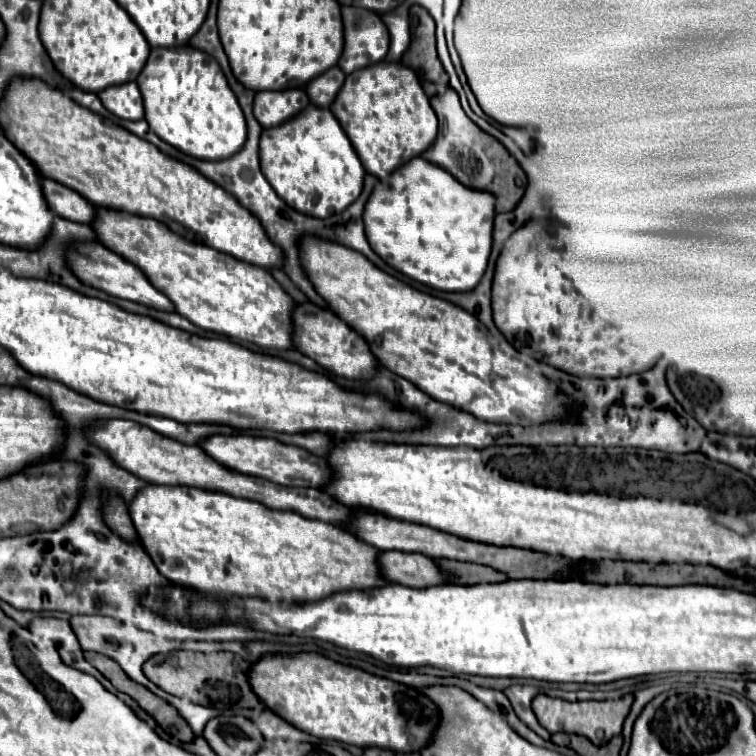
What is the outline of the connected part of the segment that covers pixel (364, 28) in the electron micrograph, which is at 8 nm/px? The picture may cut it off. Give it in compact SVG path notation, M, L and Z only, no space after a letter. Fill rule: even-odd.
M343 5L341 17L345 47L337 65L345 73L353 73L355 69L363 69L375 61L381 61L389 51L389 33L379 13Z

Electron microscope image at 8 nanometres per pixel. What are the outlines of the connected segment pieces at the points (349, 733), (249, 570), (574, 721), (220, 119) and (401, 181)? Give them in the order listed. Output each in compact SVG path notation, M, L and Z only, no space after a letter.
M267 653L255 661L247 673L247 681L255 695L279 717L295 725L297 729L311 733L319 739L335 739L357 747L383 747L393 751L419 751L431 739L433 729L439 723L437 707L421 695L417 689L371 675L363 669L337 663L319 653Z
M147 485L129 505L129 515L159 573L171 583L179 583L207 595L215 593L215 597L257 597L265 601L311 603L339 591L389 585L379 567L379 549L359 541L359 537L349 531L333 527L331 523L301 517L293 511L271 511L261 503L237 499L227 493L195 487Z
M539 695L533 701L533 713L537 715L539 723L549 731L549 733L577 733L587 737L595 745L605 745L613 735L621 733L623 721L631 709L633 695L623 695L621 699L615 701L565 701L565 699L553 699L547 695Z
M153 47L151 55L137 77L137 85L143 95L145 105L145 121L149 129L155 131L165 143L181 149L187 155L197 159L219 161L237 153L247 139L247 125L243 111L237 103L235 93L229 89L227 79L219 67L219 63L205 51L195 47Z
M421 157L379 179L365 203L363 225L371 249L393 269L439 291L471 291L491 253L495 197L461 185Z

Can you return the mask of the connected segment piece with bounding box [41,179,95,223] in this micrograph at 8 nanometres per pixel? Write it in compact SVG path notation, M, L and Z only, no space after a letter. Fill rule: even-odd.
M41 179L41 189L49 209L55 215L77 223L93 221L95 207L83 197L79 197L79 193L75 193L73 189L67 189L65 185L59 185L57 181L51 181L51 179Z

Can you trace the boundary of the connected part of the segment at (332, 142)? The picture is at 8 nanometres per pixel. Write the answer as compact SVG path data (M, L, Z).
M307 105L307 109L299 111L283 125L263 129L259 159L263 175L275 193L293 209L311 213L313 217L341 213L363 189L365 169L351 147L351 141L347 141L335 115L329 109L319 109L317 105Z

